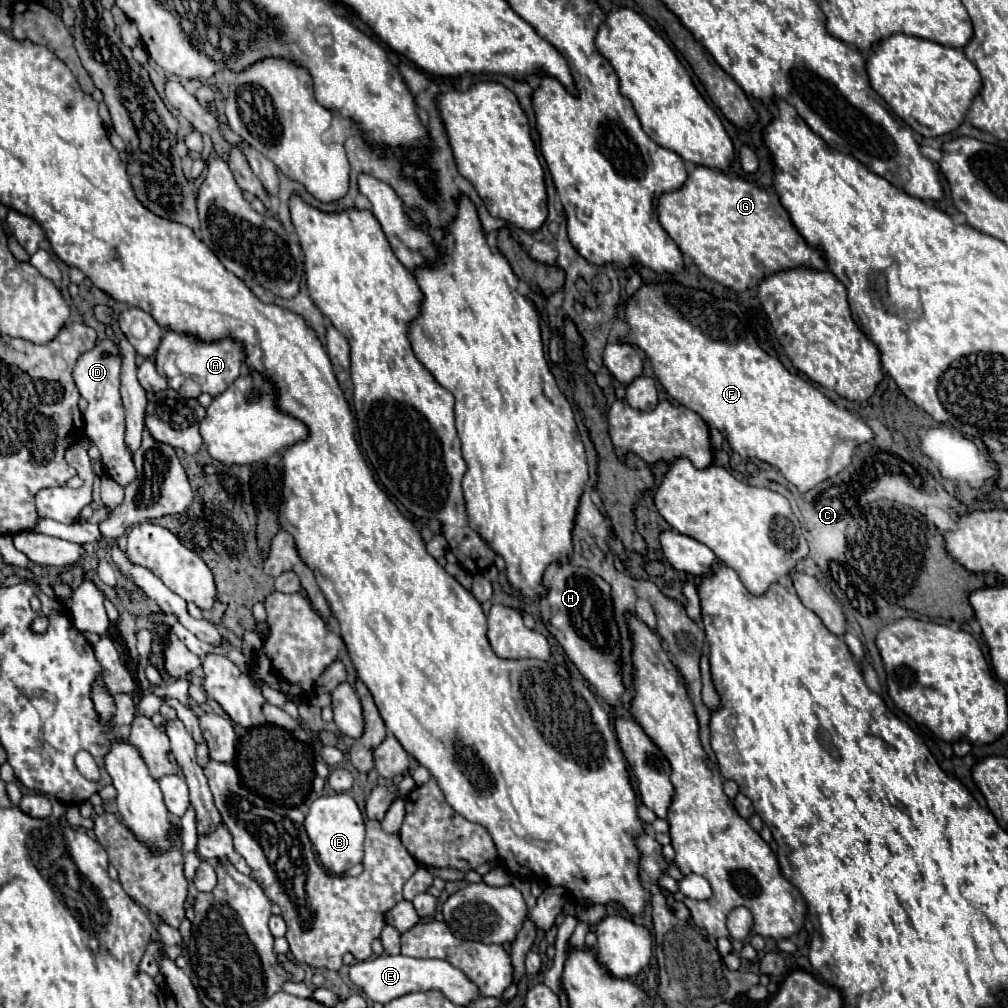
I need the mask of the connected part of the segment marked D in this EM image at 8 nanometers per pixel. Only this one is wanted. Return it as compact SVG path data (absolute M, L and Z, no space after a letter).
M110 337L98 341L90 351L82 353L74 365L74 383L80 395L88 401L88 409L84 413L84 431L100 449L102 463L106 475L116 483L126 487L134 481L136 469L132 463L132 453L124 445L124 405L120 397L120 367L122 353L118 351L118 343Z

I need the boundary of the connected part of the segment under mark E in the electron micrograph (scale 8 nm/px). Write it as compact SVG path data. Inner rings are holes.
M380 955L374 959L358 961L350 965L350 979L372 999L382 1005L390 1003L396 997L402 997L406 993L414 991L442 991L446 999L450 999L456 1005L468 1007L472 1001L480 999L480 991L474 981L470 981L458 967L450 965L444 959L416 959L406 955Z

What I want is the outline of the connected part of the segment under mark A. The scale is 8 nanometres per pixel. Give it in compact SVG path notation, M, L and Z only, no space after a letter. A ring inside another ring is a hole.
M164 331L162 343L156 351L158 373L166 375L167 379L168 370L168 386L170 385L170 388L178 391L184 399L194 399L202 391L210 393L212 397L220 395L240 375L242 361L244 361L242 347L238 343L234 343L232 339L224 339L224 341L208 345L208 343L196 341L196 337L178 335L174 331ZM170 357L173 357L175 361L167 362Z

